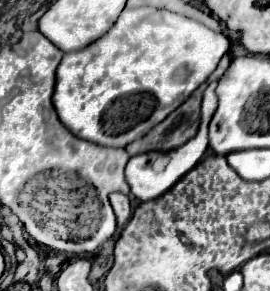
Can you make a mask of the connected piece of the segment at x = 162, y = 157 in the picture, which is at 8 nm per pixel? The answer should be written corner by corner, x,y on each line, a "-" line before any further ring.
210,82
206,92
204,92
204,100
202,100
202,124
198,134
188,140
184,146
170,150
170,152
148,152
148,154
138,154
132,156
128,166
126,166
126,182
130,184
132,194
146,202
146,200
154,200
158,196
162,196
164,192
168,192
186,172
190,172
204,156
206,148
208,148
208,122
212,120
212,114
216,112
218,106
218,98
216,98
216,82

